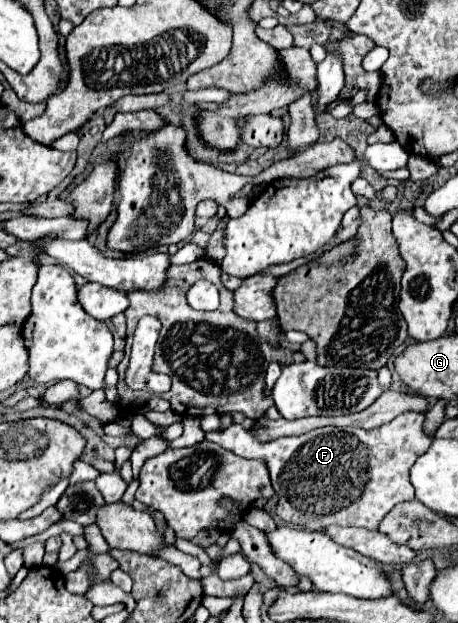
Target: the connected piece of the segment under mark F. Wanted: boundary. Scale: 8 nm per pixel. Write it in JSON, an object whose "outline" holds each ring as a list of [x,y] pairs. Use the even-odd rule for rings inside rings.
{"outline":[[[403,412],[391,422],[383,424],[381,428],[363,430],[363,428],[315,428],[305,432],[305,436],[281,438],[273,442],[259,442],[255,440],[245,428],[231,426],[227,430],[205,432],[205,438],[211,442],[221,444],[223,448],[233,450],[237,456],[243,458],[261,458],[269,466],[273,490],[279,496],[277,514],[283,522],[305,526],[311,530],[323,530],[329,524],[337,526],[363,526],[367,530],[375,530],[383,516],[399,502],[413,500],[413,486],[409,482],[409,470],[415,460],[427,450],[433,442],[433,434],[423,430],[425,414],[423,412]]]}

